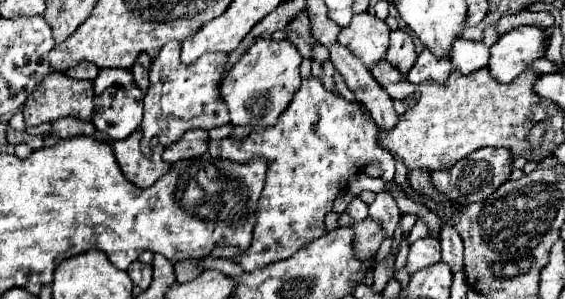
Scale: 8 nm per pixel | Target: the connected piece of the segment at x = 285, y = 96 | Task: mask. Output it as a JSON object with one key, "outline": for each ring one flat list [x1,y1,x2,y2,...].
{"outline":[[258,39,228,71,222,83,222,97,230,111,232,125,276,125,278,117,290,105,294,93,300,89,300,63,302,55,290,41]]}

